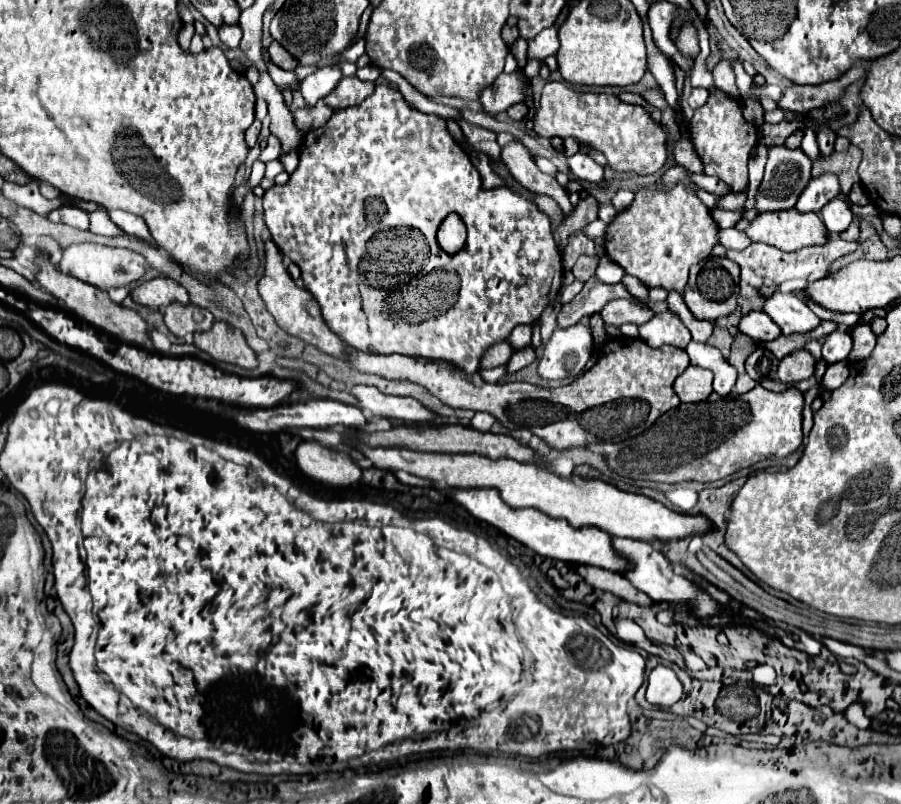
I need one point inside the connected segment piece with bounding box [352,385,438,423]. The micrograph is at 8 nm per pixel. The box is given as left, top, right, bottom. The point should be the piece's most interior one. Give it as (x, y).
(373, 399)

